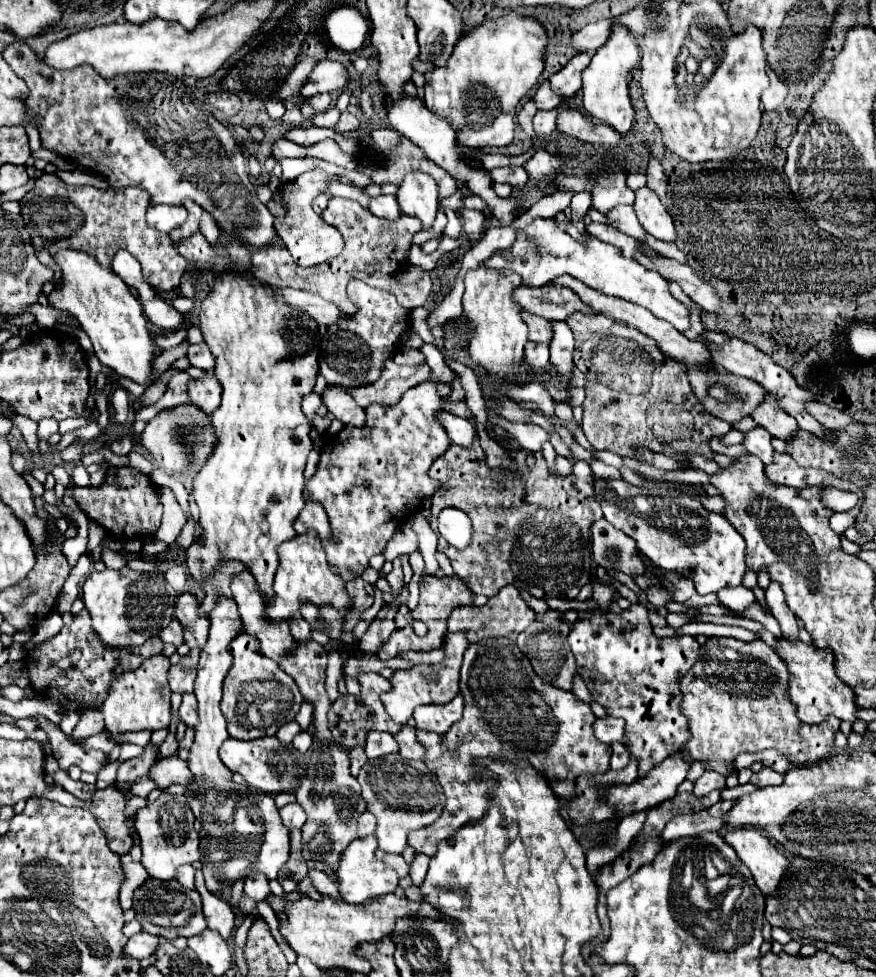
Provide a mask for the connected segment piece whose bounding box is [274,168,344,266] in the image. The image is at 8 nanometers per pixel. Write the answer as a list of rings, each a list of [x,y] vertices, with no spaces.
[[[316,168],[316,170],[310,170],[302,176],[298,176],[296,180],[292,182],[286,182],[282,184],[280,192],[274,194],[276,198],[280,198],[282,202],[288,204],[288,212],[284,218],[274,218],[274,228],[276,228],[276,234],[282,238],[284,246],[290,250],[292,258],[296,260],[296,264],[300,266],[316,266],[320,262],[326,262],[330,258],[336,258],[340,254],[340,250],[344,248],[344,242],[342,242],[342,236],[340,232],[326,224],[322,220],[322,216],[318,216],[314,210],[312,210],[312,200],[320,194],[320,192],[328,192],[326,188],[326,182],[332,180],[324,170]]]

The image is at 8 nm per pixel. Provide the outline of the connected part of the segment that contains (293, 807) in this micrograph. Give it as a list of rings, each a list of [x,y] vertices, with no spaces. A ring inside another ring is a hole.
[[[286,804],[284,808],[280,808],[280,818],[284,822],[286,828],[302,828],[306,822],[306,812],[302,810],[300,804]]]

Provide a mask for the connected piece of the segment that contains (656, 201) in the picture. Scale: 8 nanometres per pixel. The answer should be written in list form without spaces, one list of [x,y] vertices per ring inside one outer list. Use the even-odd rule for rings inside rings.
[[[648,186],[636,190],[634,212],[636,212],[642,228],[646,232],[650,232],[654,238],[666,240],[666,242],[676,240],[672,216],[666,212],[666,208],[660,202],[660,198],[656,196],[656,192],[652,192]]]

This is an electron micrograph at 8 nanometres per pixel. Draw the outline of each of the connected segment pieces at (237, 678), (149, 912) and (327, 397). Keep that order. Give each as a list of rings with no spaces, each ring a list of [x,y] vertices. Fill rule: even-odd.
[[[240,634],[240,638],[234,638],[230,642],[230,652],[234,654],[234,666],[228,672],[228,678],[224,680],[224,698],[222,698],[222,714],[228,722],[228,734],[238,740],[256,740],[266,736],[276,736],[280,726],[286,722],[292,722],[294,716],[300,710],[302,694],[292,682],[292,678],[280,670],[280,666],[260,654],[256,638],[250,634]],[[266,696],[270,696],[268,714],[266,712]],[[270,716],[270,724],[262,724],[264,718]]]
[[[148,878],[136,892],[132,910],[136,912],[136,920],[142,924],[142,930],[148,934],[164,936],[166,940],[174,940],[178,936],[190,938],[202,930],[206,930],[200,894],[196,890],[180,886],[176,880],[156,880]],[[188,896],[188,898],[184,898]]]
[[[330,386],[326,388],[322,400],[328,406],[328,412],[340,422],[344,422],[346,426],[364,426],[364,420],[366,420],[364,408],[356,406],[354,398],[346,390]]]

